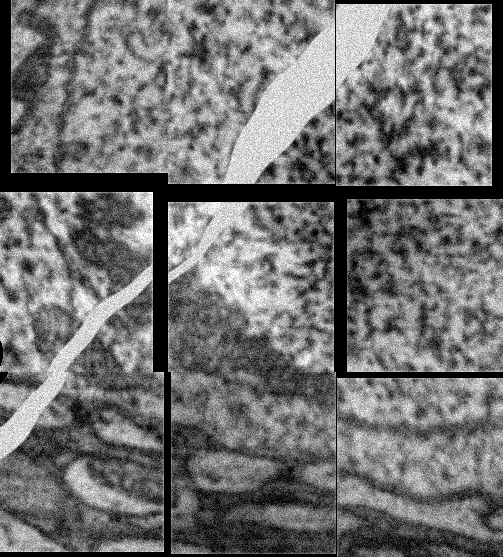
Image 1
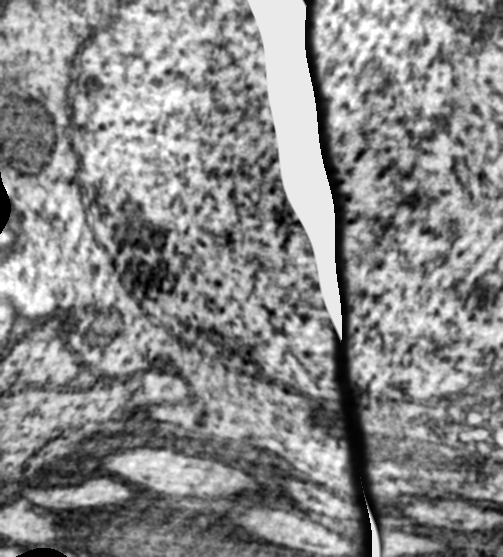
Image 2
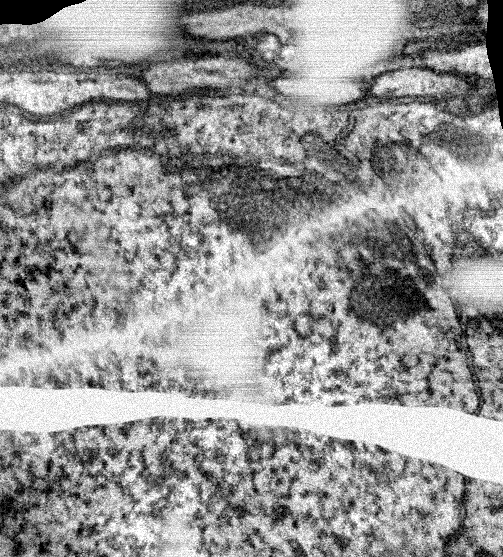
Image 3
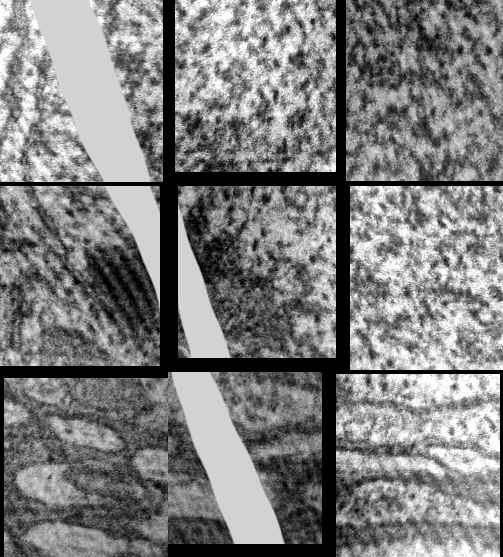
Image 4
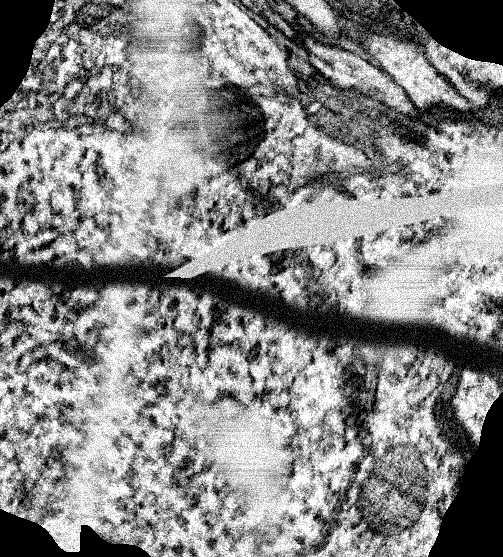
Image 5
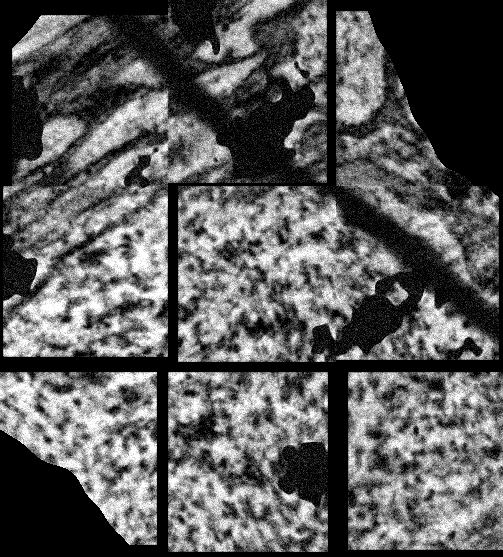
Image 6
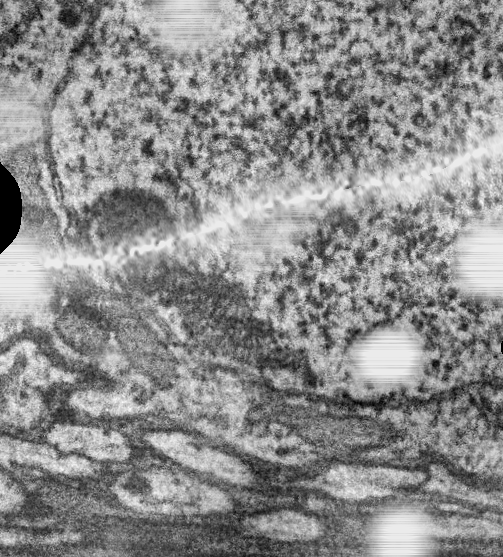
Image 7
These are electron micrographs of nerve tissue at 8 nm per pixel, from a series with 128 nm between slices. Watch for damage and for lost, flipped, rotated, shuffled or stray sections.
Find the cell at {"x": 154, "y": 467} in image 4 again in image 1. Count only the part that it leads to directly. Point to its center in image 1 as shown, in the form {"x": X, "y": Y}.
{"x": 213, "y": 471}

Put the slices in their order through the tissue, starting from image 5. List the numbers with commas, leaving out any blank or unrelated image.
5, 2, 6, 7, 3, 1, 4

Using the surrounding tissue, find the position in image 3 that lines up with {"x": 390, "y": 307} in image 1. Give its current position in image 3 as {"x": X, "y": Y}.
{"x": 129, "y": 275}

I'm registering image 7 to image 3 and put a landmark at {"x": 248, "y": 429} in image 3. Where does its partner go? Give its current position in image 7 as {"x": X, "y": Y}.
{"x": 279, "y": 139}

